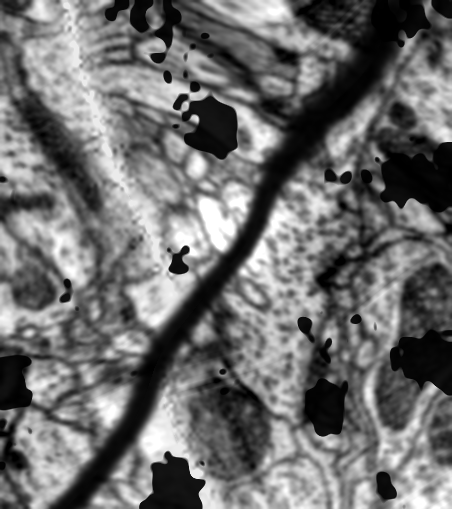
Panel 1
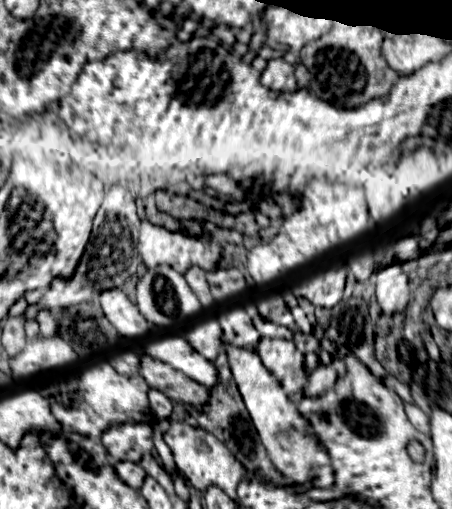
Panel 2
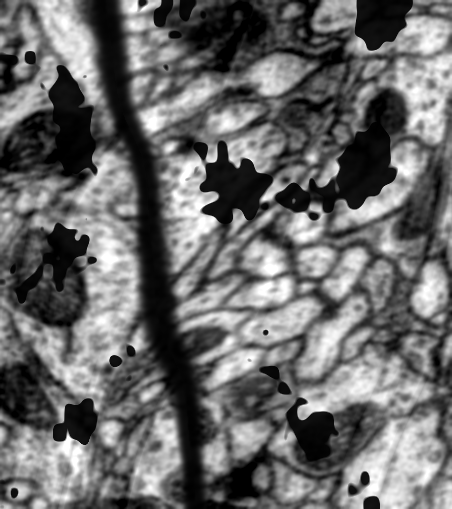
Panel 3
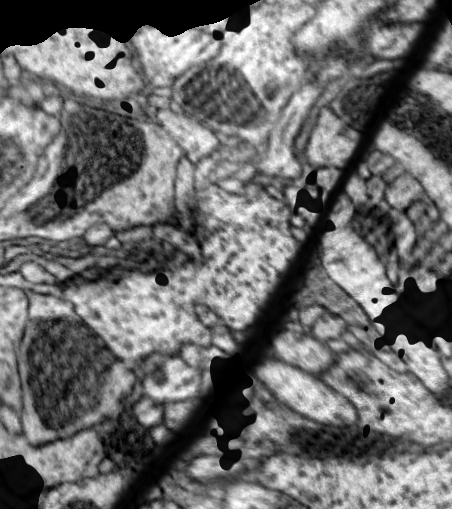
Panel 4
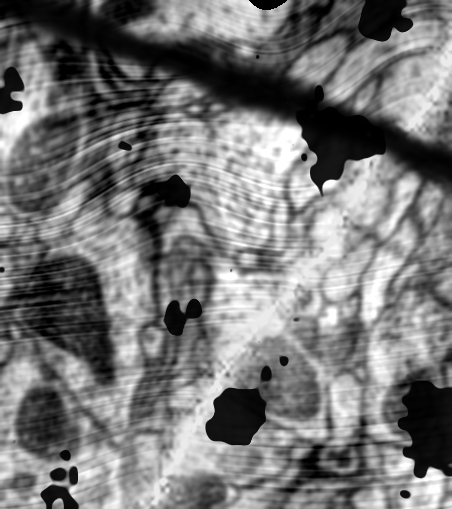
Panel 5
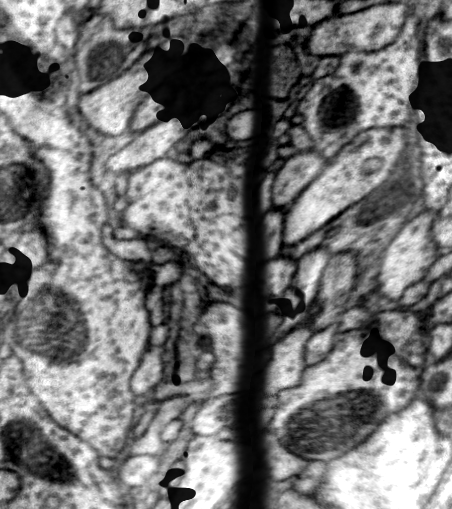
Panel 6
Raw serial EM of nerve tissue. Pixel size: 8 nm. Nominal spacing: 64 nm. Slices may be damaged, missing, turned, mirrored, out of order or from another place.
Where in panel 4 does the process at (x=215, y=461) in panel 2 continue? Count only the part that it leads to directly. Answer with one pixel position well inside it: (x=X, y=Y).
(x=206, y=468)

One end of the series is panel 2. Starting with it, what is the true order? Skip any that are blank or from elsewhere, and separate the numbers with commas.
2, 6, 3, 5, 4, 1

